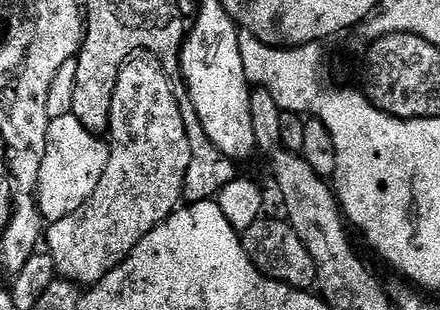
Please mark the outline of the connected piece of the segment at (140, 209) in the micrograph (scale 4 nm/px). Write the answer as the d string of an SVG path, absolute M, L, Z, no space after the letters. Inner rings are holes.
M141 54L136 58L130 58L121 67L121 73L115 82L115 94L111 98L111 118L109 119L109 131L107 133L107 143L109 145L107 170L103 170L103 178L99 178L99 186L95 186L95 194L91 194L91 198L87 198L87 202L83 202L83 206L79 206L79 210L75 210L75 214L67 214L67 218L52 221L43 236L44 243L46 245L49 243L47 255L53 259L53 265L60 279L70 280L78 286L98 284L108 272L115 270L129 257L131 250L135 250L135 246L139 246L139 242L143 242L143 238L147 234L151 234L151 230L155 230L155 226L162 224L171 213L177 211L182 203L187 165L191 162L191 146L187 138L187 130L183 126L183 114L181 113L178 93L173 93L173 88L169 84L172 84L171 77L165 73L161 61L150 58L148 55Z

